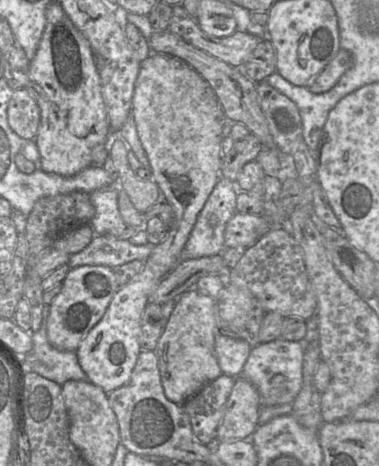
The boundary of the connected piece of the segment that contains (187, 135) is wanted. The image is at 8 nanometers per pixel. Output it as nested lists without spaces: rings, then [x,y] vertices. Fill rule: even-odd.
[[[151,54],[141,62],[132,97],[132,115],[142,146],[151,164],[153,180],[175,212],[173,226],[166,239],[156,245],[144,261],[144,267],[128,284],[121,286],[111,299],[100,321],[81,340],[76,350],[79,364],[88,380],[106,394],[125,385],[131,377],[140,350],[141,319],[149,298],[160,282],[180,261],[180,254],[196,223],[198,214],[221,178],[222,139],[228,120],[208,82],[186,62],[168,54]]]

